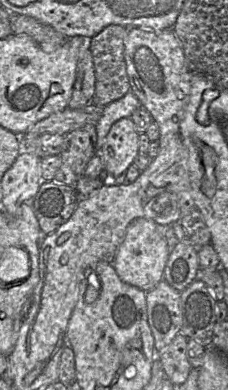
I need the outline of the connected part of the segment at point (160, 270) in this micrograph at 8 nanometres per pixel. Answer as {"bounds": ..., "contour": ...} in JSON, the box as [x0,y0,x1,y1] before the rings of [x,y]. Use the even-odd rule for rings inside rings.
{"bounds":[113,218,169,292],"contour":[[[137,218],[129,224],[113,261],[116,273],[123,282],[148,292],[163,279],[169,257],[165,238],[168,227],[148,218]]]}

